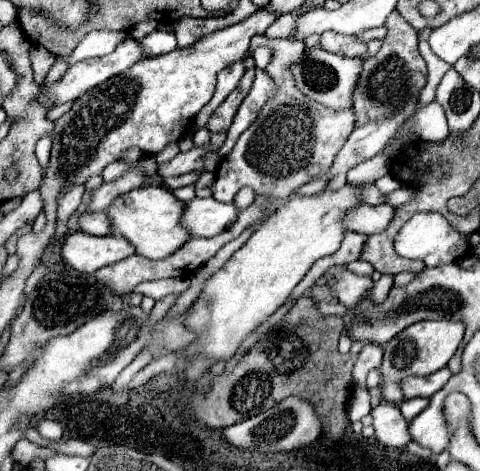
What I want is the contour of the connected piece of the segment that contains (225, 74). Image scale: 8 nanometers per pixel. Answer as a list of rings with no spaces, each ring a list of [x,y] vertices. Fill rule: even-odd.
[[[236,62],[236,64],[224,68],[224,70],[218,74],[218,84],[216,84],[216,92],[214,92],[212,100],[210,100],[210,102],[196,114],[196,118],[194,118],[194,126],[196,126],[196,128],[206,126],[210,114],[212,114],[212,112],[226,100],[226,96],[238,86],[244,70],[246,70],[246,68],[244,68],[244,62]]]

